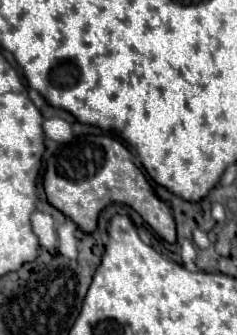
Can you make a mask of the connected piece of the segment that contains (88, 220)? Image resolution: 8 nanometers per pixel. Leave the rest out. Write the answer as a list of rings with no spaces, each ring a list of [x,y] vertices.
[[[84,135],[64,143],[46,161],[44,191],[48,201],[70,217],[84,233],[92,233],[100,211],[108,203],[126,203],[142,215],[142,219],[168,243],[176,241],[176,223],[170,207],[154,195],[144,173],[134,165],[130,149],[110,135]]]

